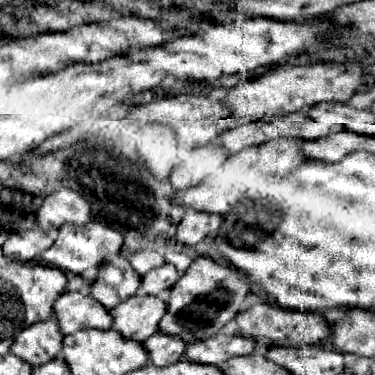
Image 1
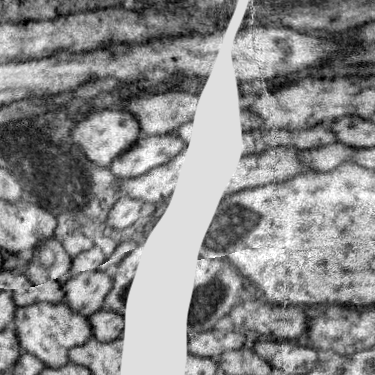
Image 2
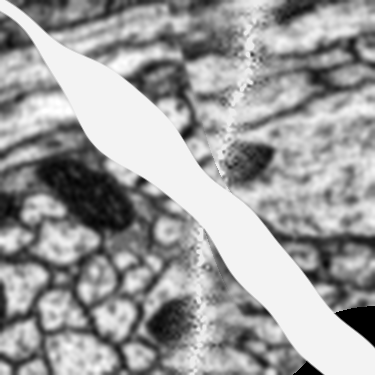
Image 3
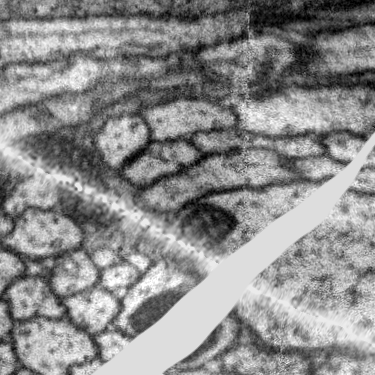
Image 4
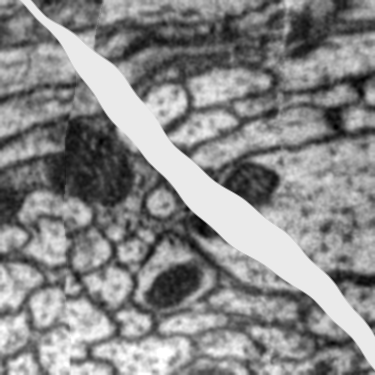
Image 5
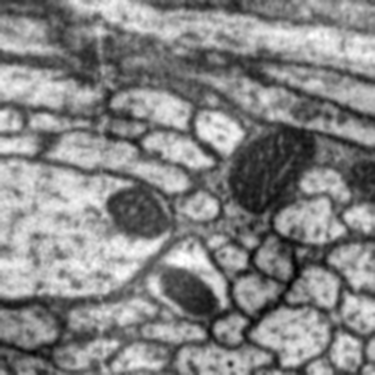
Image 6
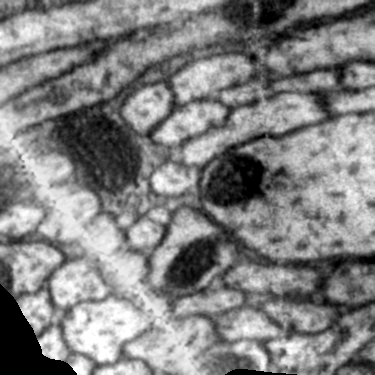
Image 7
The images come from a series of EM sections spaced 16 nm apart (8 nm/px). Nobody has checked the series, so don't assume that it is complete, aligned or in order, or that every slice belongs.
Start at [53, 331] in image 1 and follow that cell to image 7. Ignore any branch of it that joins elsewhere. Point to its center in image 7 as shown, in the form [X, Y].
[31, 315]

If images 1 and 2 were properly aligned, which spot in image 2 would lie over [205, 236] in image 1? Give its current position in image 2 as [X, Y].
[134, 223]

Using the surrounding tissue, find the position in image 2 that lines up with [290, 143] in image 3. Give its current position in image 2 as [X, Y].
[277, 214]

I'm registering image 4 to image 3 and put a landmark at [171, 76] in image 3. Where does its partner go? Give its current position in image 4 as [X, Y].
[128, 95]

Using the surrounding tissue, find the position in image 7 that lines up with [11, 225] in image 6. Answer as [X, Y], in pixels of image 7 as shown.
[361, 181]

